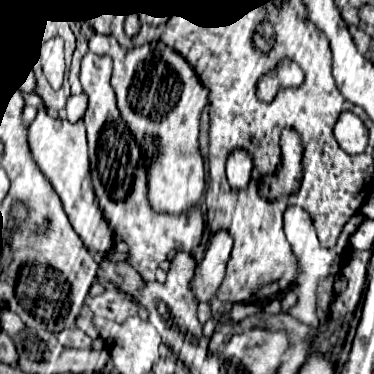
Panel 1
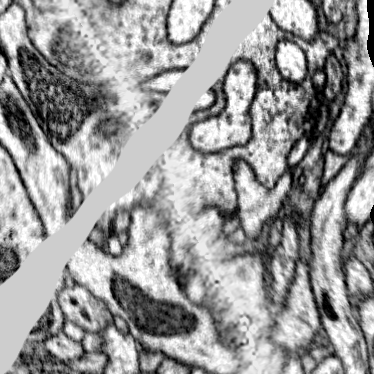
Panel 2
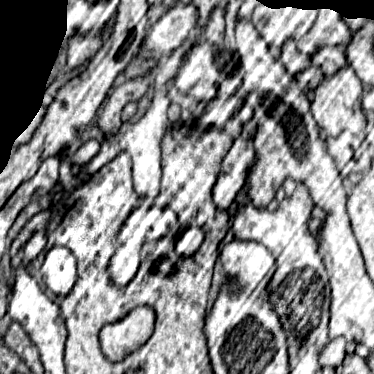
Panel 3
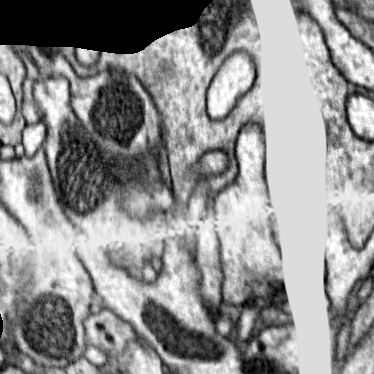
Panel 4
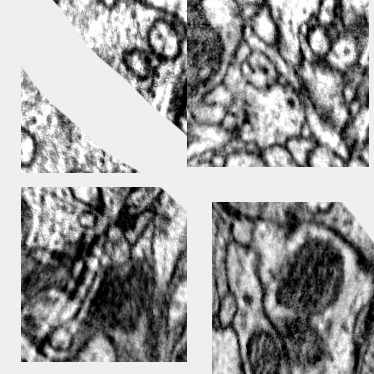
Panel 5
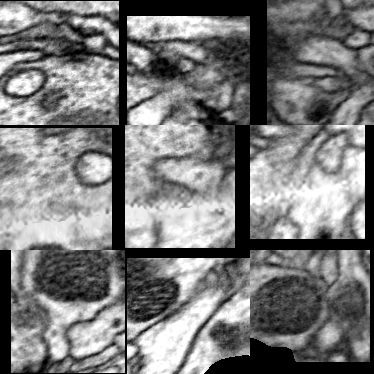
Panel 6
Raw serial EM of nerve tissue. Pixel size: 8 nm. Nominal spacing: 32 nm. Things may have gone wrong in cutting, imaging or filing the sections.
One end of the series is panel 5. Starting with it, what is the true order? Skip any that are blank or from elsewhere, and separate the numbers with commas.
5, 6, 1, 3, 4, 2

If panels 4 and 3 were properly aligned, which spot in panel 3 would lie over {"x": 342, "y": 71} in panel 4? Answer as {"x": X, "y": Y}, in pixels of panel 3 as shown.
{"x": 60, "y": 319}

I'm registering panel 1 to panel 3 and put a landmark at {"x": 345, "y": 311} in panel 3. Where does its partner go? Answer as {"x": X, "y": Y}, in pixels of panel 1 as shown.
{"x": 74, "y": 147}

